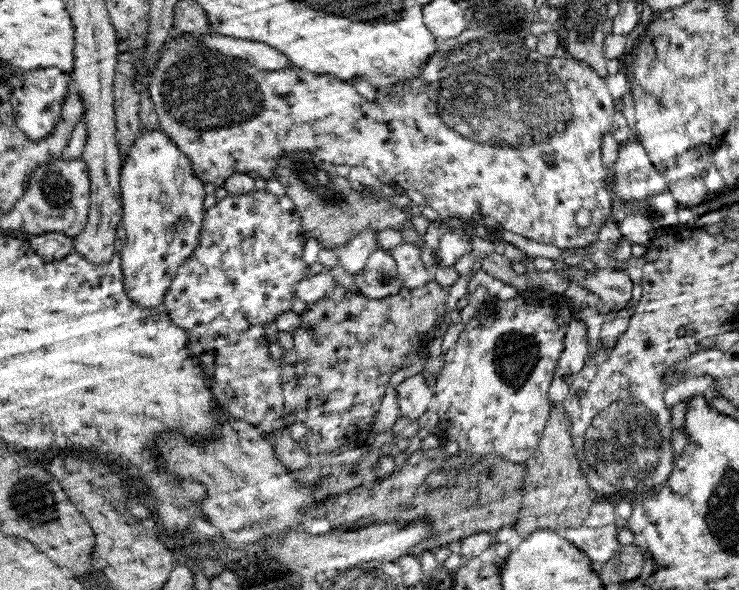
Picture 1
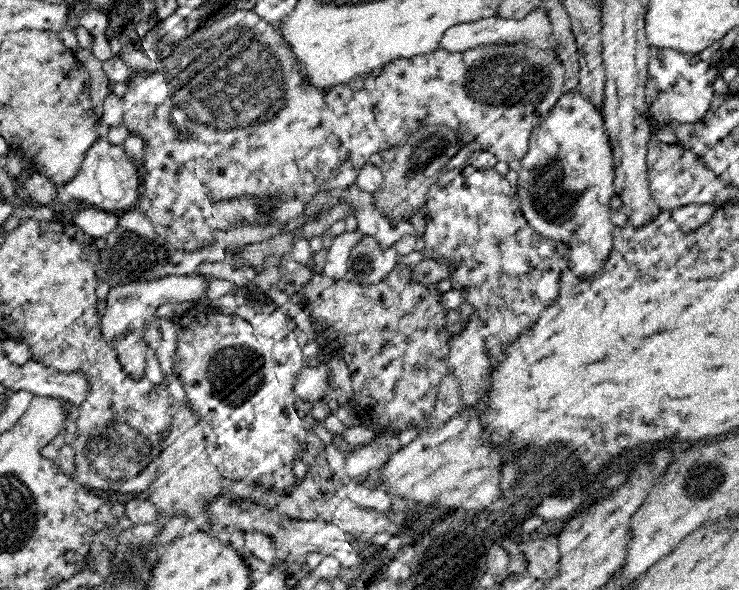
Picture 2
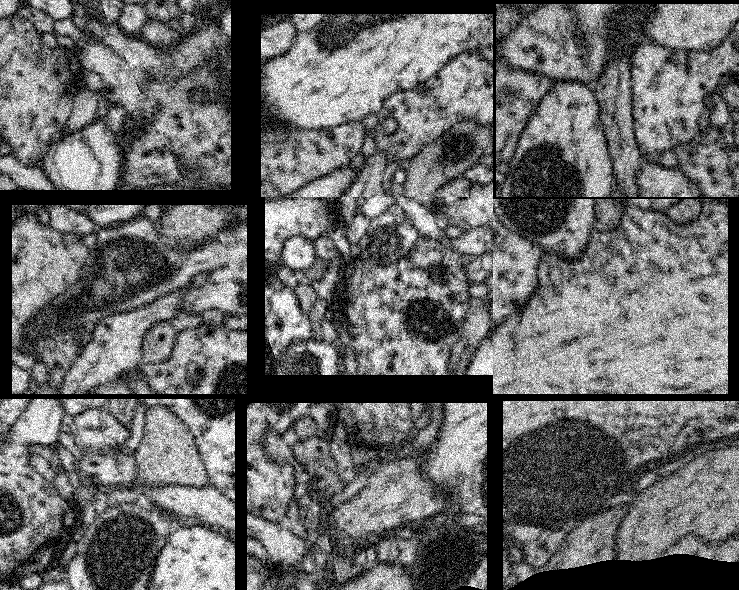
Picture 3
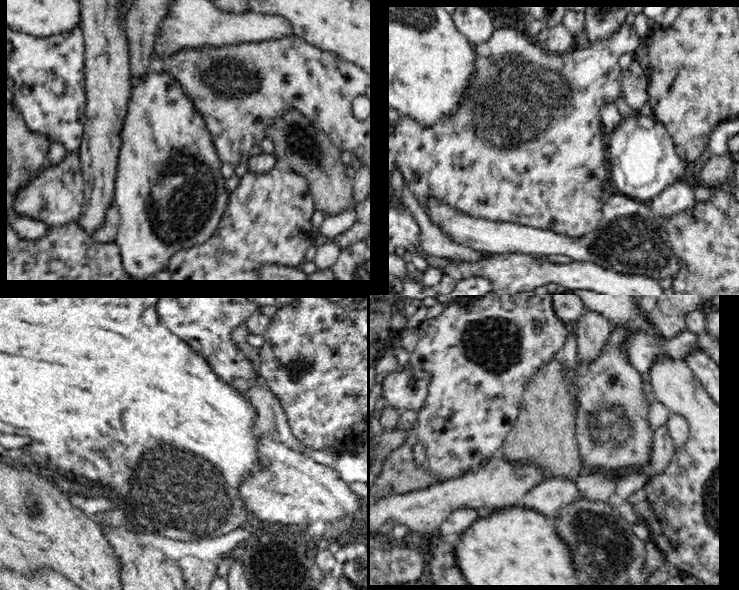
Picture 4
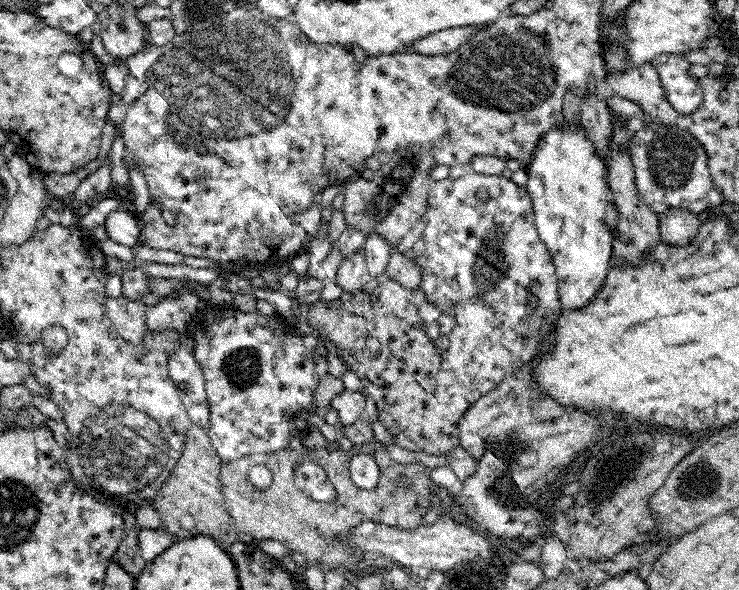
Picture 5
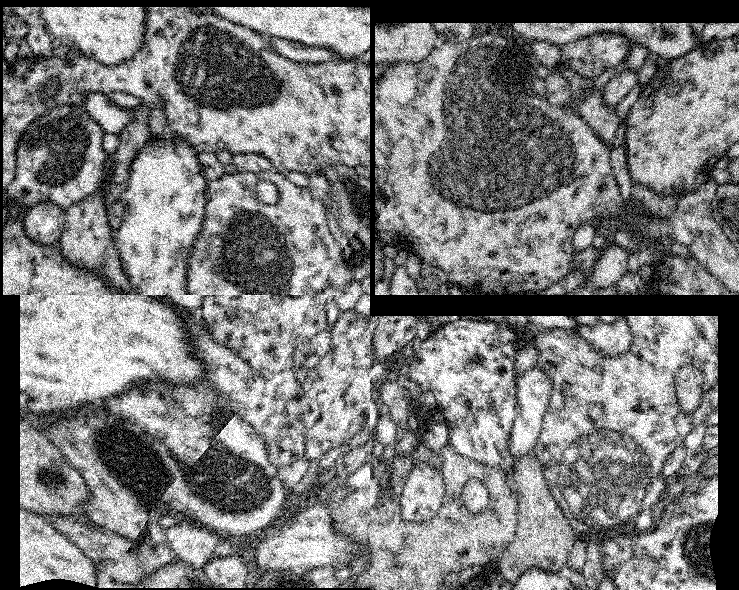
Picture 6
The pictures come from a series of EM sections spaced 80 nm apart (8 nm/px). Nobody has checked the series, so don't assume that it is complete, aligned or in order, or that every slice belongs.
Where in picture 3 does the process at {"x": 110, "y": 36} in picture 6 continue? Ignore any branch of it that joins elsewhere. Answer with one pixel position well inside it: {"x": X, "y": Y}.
{"x": 694, "y": 12}

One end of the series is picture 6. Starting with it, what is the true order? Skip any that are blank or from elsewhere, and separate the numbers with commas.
6, 5, 1, 2, 4, 3

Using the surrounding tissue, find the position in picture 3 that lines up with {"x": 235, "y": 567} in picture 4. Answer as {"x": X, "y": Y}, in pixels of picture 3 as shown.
{"x": 507, "y": 549}

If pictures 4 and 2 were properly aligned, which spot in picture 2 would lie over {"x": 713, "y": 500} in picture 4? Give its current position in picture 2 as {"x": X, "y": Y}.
{"x": 26, "y": 512}

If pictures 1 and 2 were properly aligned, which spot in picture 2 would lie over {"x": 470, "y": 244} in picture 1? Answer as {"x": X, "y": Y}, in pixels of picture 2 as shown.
{"x": 280, "y": 236}

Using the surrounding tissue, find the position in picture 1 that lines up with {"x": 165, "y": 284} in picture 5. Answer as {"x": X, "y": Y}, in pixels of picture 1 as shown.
{"x": 590, "y": 278}

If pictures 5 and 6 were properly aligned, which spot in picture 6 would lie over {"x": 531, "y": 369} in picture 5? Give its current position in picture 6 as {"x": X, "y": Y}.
{"x": 232, "y": 367}

